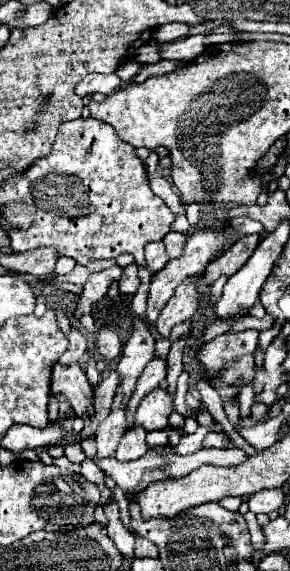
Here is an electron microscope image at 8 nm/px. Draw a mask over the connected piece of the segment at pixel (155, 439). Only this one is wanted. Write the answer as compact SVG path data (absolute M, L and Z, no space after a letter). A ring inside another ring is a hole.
M167 426L166 428L162 430L156 430L152 431L150 433L147 433L146 436L146 443L149 448L156 447L156 446L162 446L167 444L168 436L172 432L177 432L180 435L184 435L183 428L172 428L170 426Z

